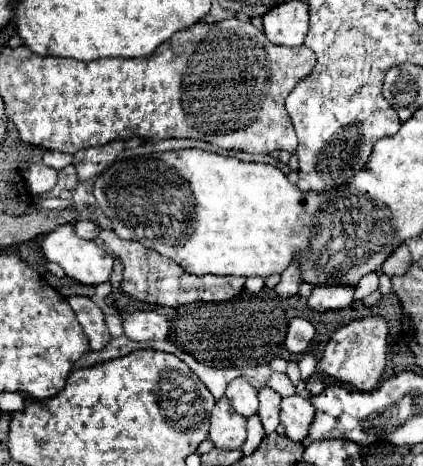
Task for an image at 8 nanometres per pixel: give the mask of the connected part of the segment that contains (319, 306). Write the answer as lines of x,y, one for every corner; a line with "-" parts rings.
329,285
329,287
315,287
313,293
307,297
307,307
313,311
333,311
345,309
353,301
353,287
349,285

